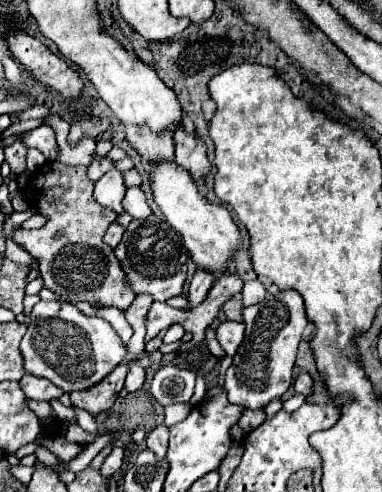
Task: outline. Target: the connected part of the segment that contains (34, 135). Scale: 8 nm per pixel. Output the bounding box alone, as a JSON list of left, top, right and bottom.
[22,125,58,161]

